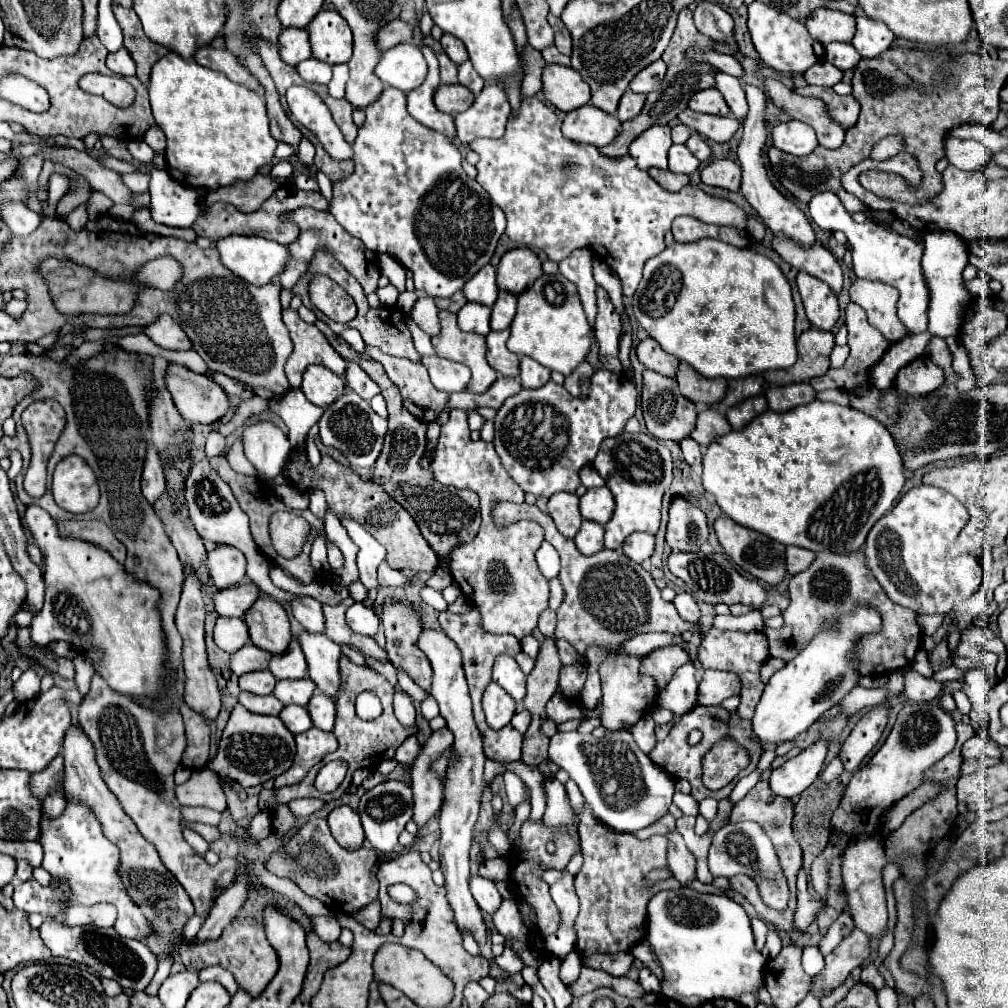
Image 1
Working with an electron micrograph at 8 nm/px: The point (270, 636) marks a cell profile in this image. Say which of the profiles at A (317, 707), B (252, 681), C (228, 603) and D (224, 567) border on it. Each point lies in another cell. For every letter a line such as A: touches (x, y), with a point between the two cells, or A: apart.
A: apart
B: apart
C: touches (249, 608)
D: apart

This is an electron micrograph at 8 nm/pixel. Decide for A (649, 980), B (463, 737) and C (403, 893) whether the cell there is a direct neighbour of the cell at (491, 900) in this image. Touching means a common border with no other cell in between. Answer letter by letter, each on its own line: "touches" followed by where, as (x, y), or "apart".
A: apart
B: touches (473, 896)
C: apart

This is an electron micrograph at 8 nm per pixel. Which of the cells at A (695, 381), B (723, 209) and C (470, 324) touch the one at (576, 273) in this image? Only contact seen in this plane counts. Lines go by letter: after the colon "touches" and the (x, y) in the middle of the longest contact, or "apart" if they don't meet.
A: apart
B: touches (577, 249)
C: apart

